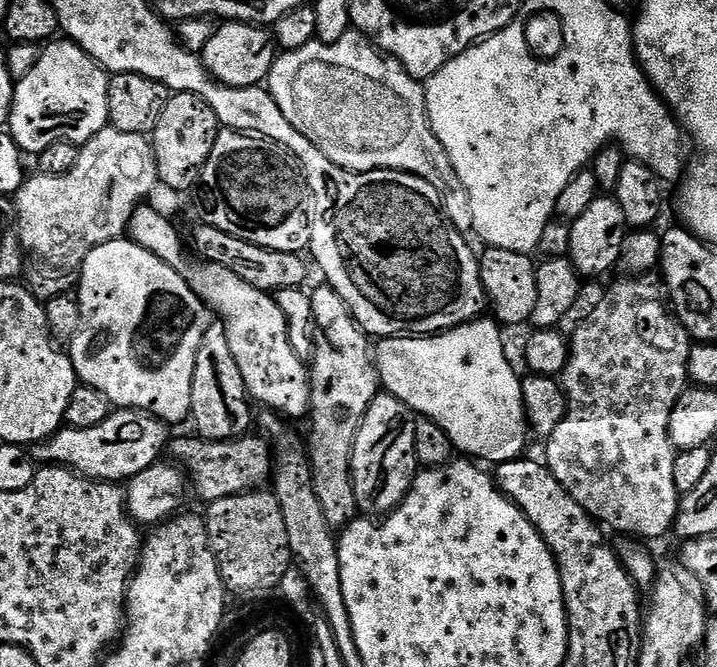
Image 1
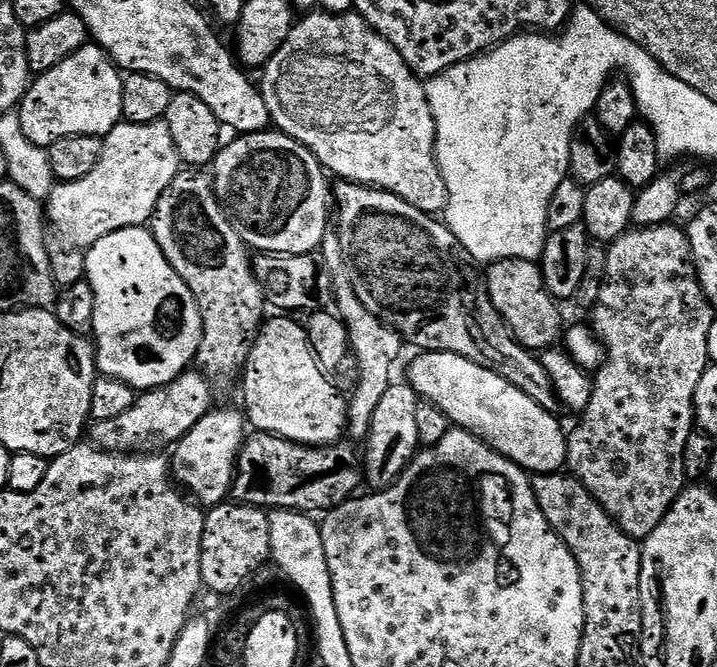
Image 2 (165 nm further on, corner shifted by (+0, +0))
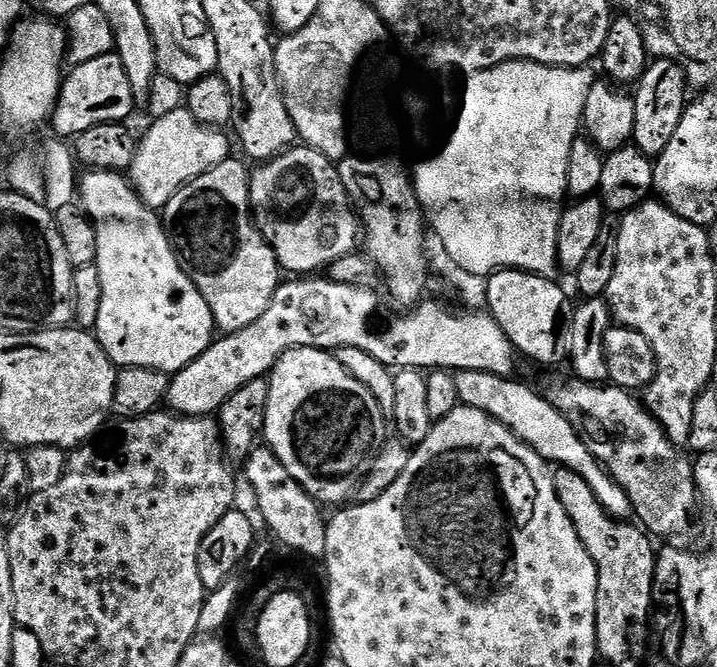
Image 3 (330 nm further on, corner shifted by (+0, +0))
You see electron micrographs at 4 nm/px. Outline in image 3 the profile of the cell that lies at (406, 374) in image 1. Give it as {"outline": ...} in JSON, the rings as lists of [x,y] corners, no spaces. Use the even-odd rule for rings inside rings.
{"outline":[[[462,372],[456,376],[456,385],[460,395],[461,405],[482,410],[488,416],[512,429],[518,439],[535,450],[536,453],[548,461],[549,465],[569,468],[583,478],[592,487],[601,506],[607,510],[608,515],[617,518],[628,518],[633,515],[632,503],[622,485],[617,484],[604,470],[603,464],[595,460],[590,450],[578,438],[574,426],[544,400],[539,391],[519,384],[516,378],[495,376],[489,372]]]}

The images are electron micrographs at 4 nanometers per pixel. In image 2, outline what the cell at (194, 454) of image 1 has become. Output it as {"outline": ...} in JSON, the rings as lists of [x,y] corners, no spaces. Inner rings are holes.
{"outline":[[[253,431],[245,437],[237,460],[237,474],[232,484],[231,497],[237,503],[266,510],[277,508],[294,509],[299,512],[317,514],[329,512],[351,499],[359,484],[363,483],[363,463],[355,443],[343,440],[337,445],[305,445],[283,439],[269,432]]]}

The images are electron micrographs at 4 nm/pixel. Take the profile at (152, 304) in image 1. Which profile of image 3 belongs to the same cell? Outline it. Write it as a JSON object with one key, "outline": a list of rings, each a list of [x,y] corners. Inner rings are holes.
{"outline":[[[88,170],[84,173],[78,180],[78,200],[95,225],[95,265],[102,278],[102,306],[98,310],[94,335],[113,365],[125,368],[142,366],[169,374],[181,372],[212,345],[217,326],[212,321],[210,306],[172,249],[169,233],[164,231],[163,219],[141,200],[129,177],[119,171]]]}

